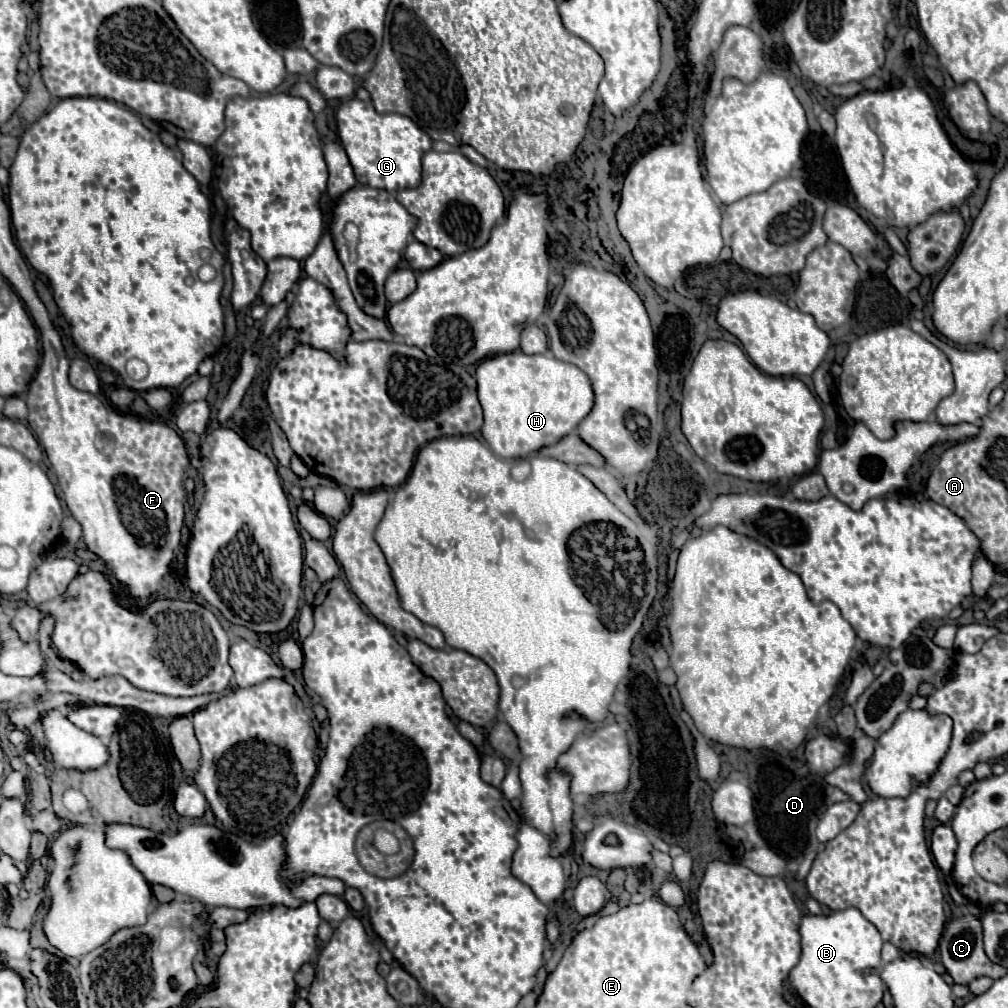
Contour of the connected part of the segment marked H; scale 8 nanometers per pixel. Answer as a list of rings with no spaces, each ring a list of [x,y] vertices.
[[[519,349],[495,355],[477,367],[475,379],[485,415],[481,435],[493,453],[503,459],[523,459],[545,445],[557,443],[563,435],[575,431],[593,407],[593,389],[587,375],[555,357],[525,355]]]

